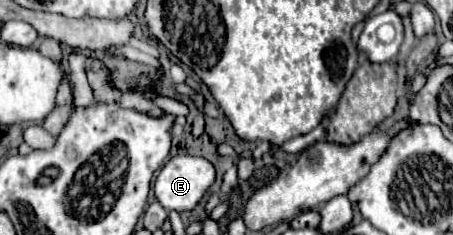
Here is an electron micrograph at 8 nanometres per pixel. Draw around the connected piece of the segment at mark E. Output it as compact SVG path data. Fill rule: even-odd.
M173 156L155 180L155 198L171 212L193 210L215 180L215 168L205 158Z

